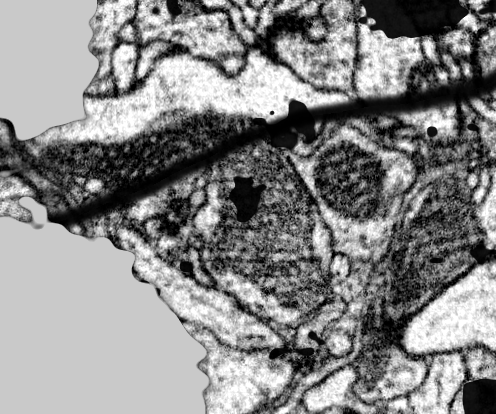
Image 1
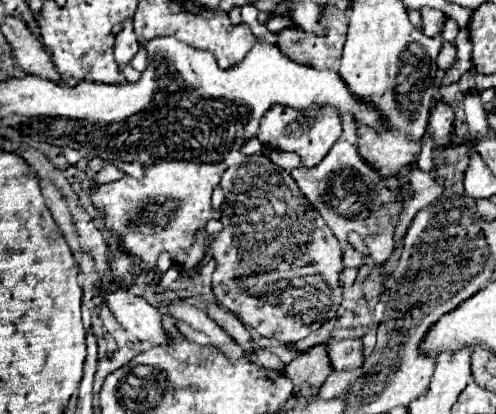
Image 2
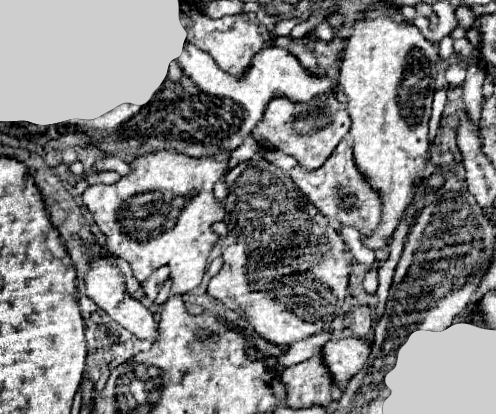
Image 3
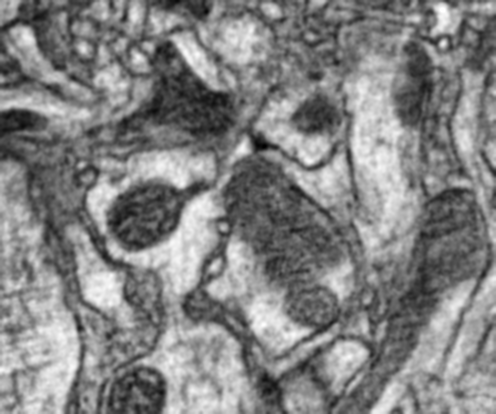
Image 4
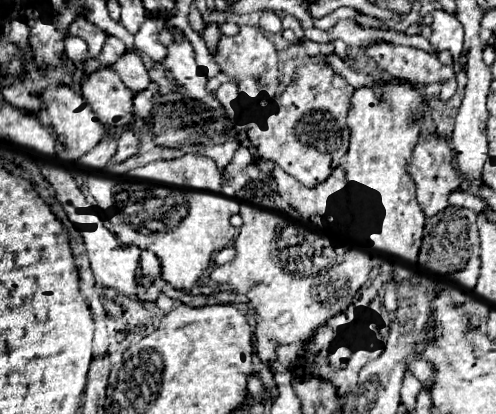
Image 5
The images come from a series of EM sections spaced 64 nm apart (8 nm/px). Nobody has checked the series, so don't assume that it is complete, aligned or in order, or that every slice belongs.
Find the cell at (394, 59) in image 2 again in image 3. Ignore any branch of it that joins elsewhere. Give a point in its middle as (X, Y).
(389, 75)

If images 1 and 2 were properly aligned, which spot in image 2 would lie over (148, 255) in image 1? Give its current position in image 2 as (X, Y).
(157, 282)

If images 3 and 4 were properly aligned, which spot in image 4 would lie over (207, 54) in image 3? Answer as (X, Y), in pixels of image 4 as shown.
(210, 50)

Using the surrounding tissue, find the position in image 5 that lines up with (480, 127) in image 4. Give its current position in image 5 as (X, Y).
(479, 144)

